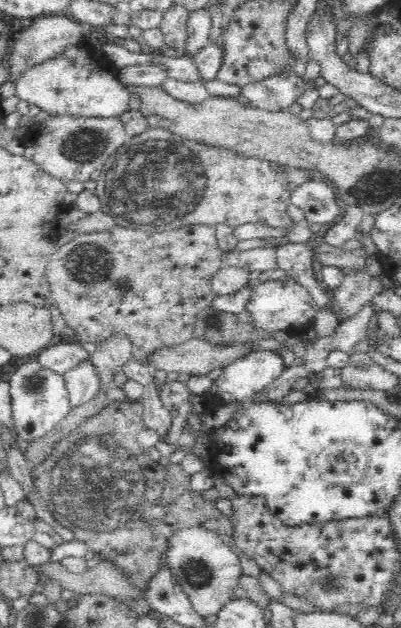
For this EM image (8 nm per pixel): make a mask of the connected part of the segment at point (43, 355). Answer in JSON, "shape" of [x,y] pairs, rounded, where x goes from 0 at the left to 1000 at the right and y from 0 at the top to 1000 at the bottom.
{"shape":[[[165,540],[145,548],[107,554],[90,568],[102,581],[157,597],[192,584],[197,578],[222,573],[224,564],[197,543]]]}

